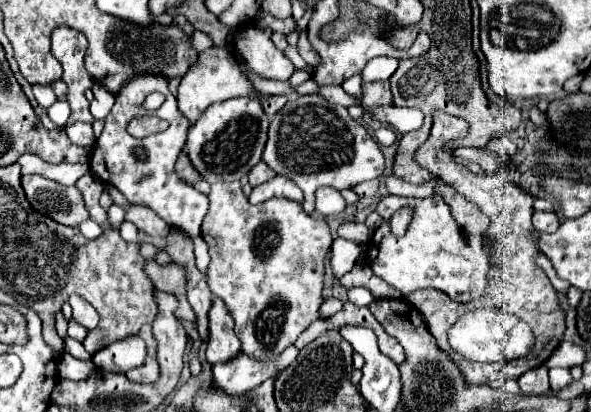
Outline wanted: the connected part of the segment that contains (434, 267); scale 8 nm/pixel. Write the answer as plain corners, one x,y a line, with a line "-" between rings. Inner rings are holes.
387,196
377,204
377,212
387,220
401,206
413,206
415,216
403,238
395,238
391,234
389,224
381,224
369,242
369,264
371,270
383,278
389,286
399,290
401,294
411,294
421,288
437,288
445,292
453,302
469,302
469,278
475,266
473,248
463,240
461,228
453,220
449,206
441,196
429,198
405,198
405,196
-
377,250
377,258
373,260
373,252

